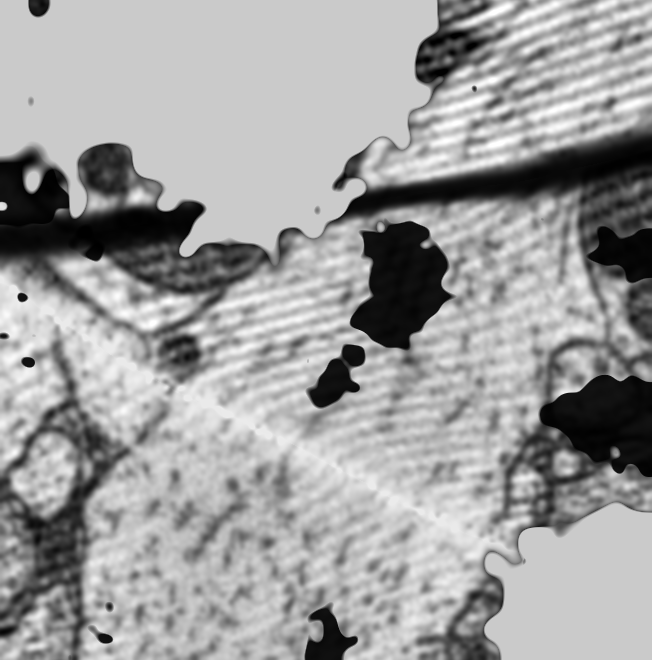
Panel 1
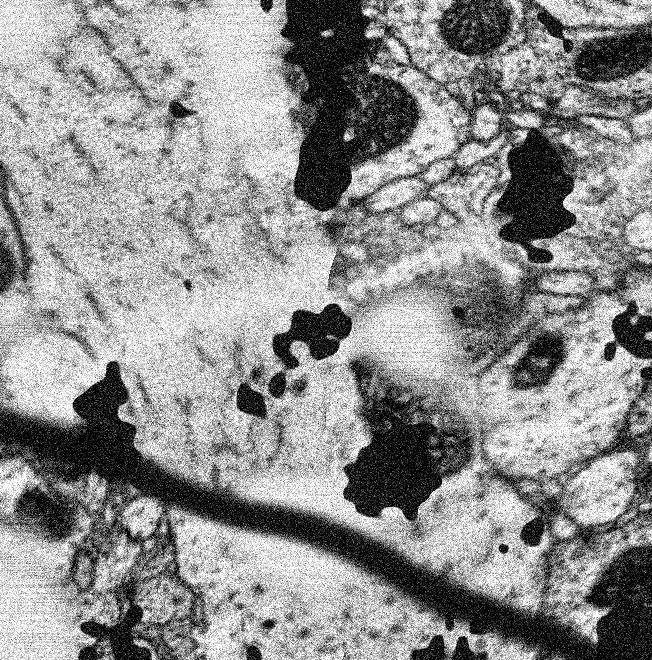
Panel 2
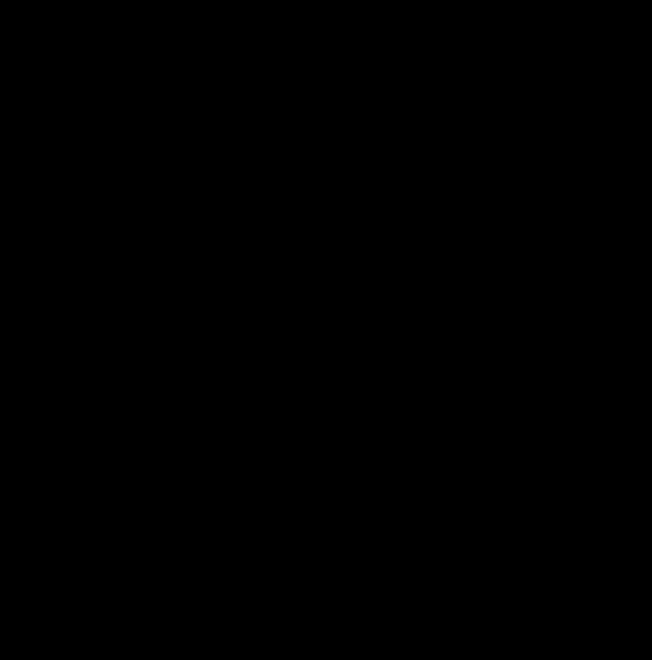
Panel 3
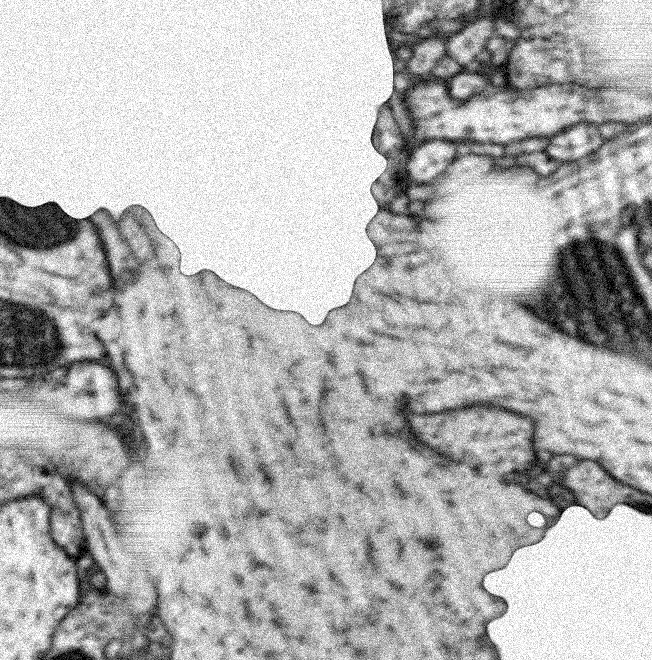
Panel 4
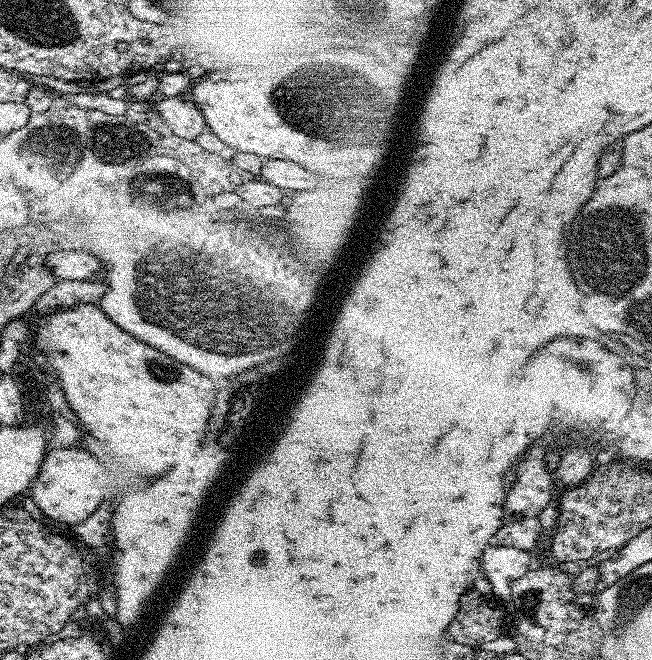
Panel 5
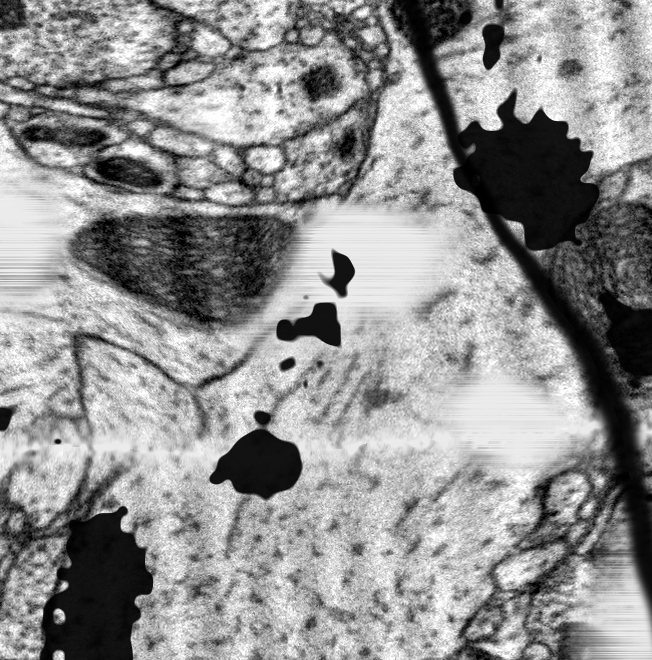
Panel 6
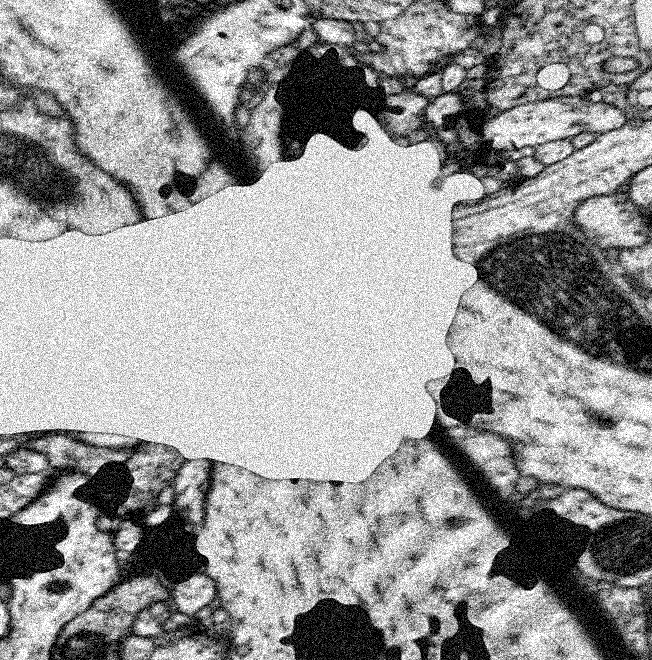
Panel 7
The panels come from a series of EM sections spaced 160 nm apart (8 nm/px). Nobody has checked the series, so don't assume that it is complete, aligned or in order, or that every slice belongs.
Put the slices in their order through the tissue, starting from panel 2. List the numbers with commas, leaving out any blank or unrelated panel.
2, 5, 1, 6, 4, 7

